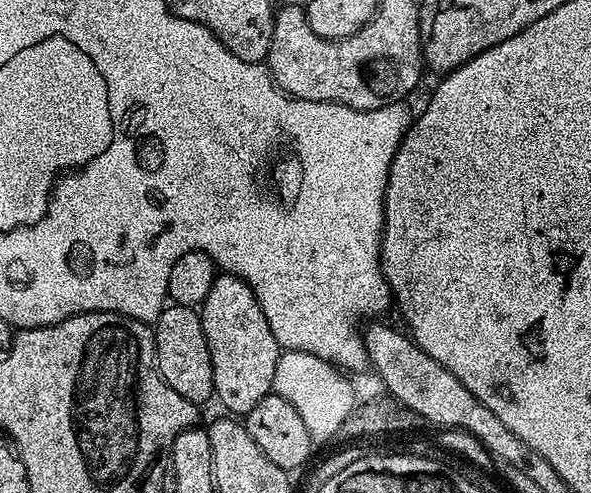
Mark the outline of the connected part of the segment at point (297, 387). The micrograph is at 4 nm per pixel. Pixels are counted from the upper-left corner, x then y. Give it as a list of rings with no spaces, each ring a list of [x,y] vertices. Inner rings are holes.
[[[283,350],[277,360],[274,393],[281,395],[305,420],[312,443],[327,442],[338,435],[341,424],[357,405],[355,390],[346,373],[331,362],[321,360],[309,352]]]

